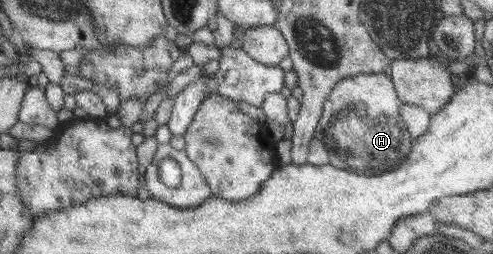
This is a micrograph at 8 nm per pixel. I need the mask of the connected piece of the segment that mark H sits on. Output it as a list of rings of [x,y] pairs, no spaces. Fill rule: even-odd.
[[[387,73],[358,74],[338,81],[325,101],[316,139],[327,148],[329,163],[364,175],[396,169],[413,148],[415,137],[402,124],[401,106],[393,78]]]

